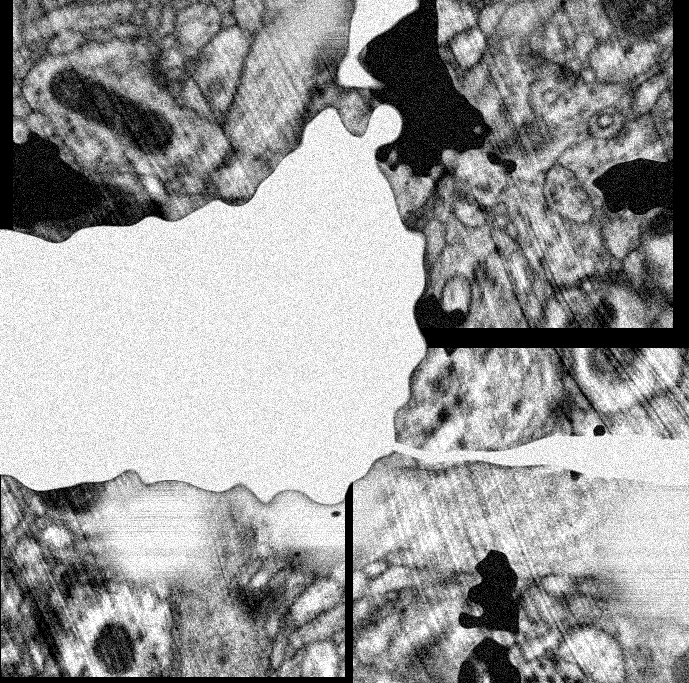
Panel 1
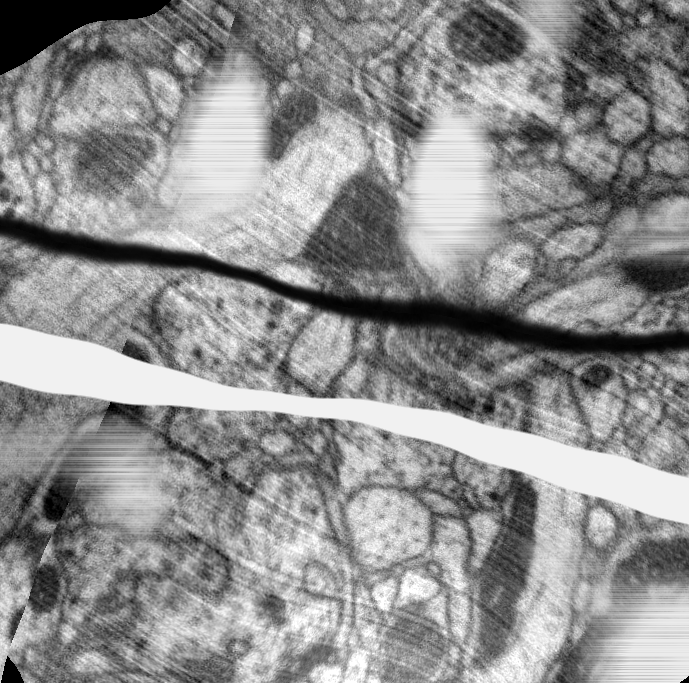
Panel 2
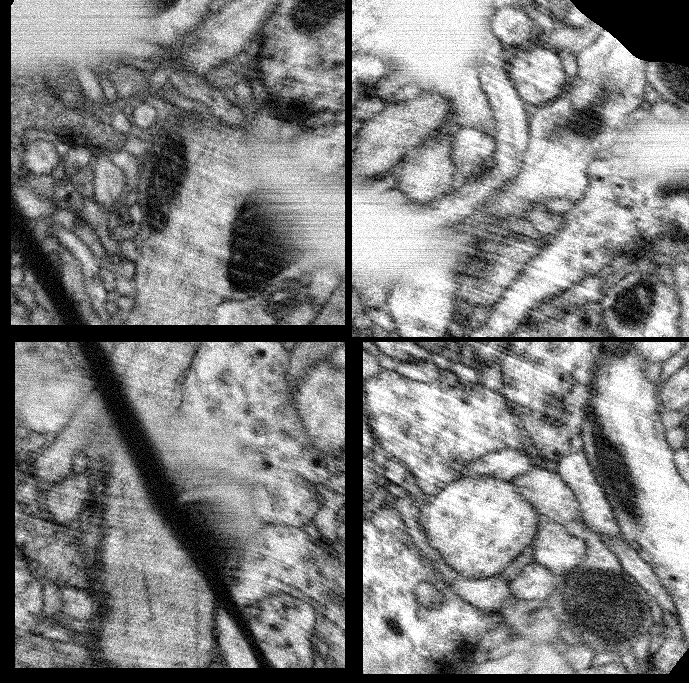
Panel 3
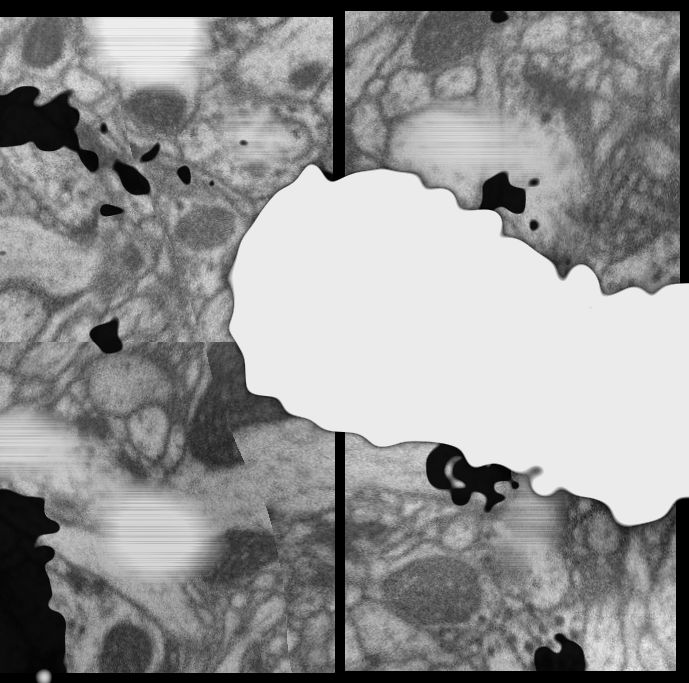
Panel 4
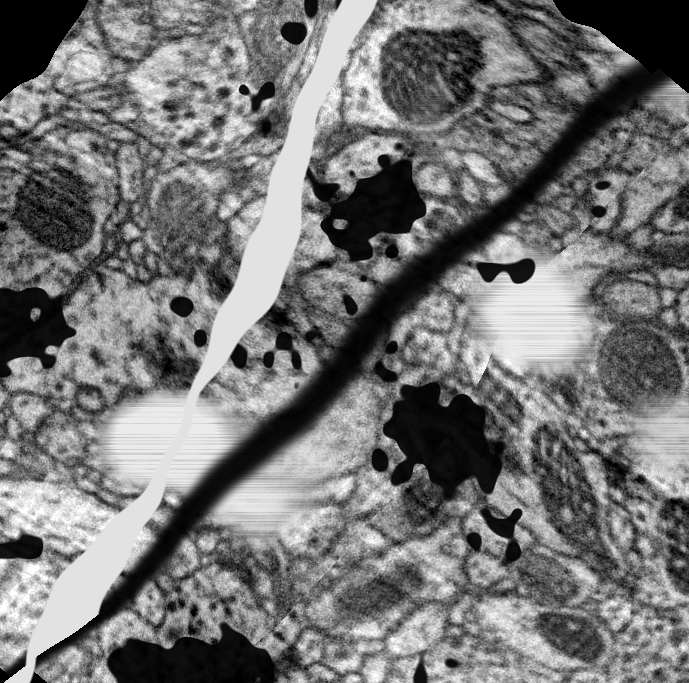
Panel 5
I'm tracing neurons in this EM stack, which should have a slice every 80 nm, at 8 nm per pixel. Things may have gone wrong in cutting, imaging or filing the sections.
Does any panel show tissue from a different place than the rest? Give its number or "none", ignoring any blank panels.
5

